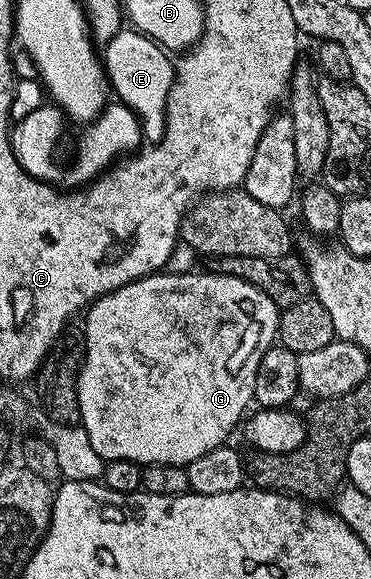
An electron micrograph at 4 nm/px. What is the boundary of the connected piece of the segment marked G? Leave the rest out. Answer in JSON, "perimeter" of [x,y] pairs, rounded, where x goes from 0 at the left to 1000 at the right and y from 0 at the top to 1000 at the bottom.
{"perimeter":[[[555,465],[544,475],[531,473],[415,472],[388,475],[380,482],[356,482],[342,492],[288,506],[275,516],[259,516],[226,539],[229,620],[218,627],[218,641],[208,646],[216,736],[226,737],[248,774],[283,796],[340,793],[383,803],[404,800],[504,803],[515,796],[526,796],[526,789],[547,789],[547,782],[569,782],[569,775],[598,770],[615,760],[606,756],[636,737],[642,743],[644,732],[663,722],[666,712],[674,708],[687,672],[687,644],[698,644],[698,623],[709,623],[709,610],[720,610],[720,603],[739,598],[747,585],[747,556],[757,553],[757,537],[741,527],[741,520],[730,520],[730,513],[720,513],[720,506],[709,506],[709,499],[687,499],[687,492],[677,492],[644,478],[590,475],[571,465]]]}

